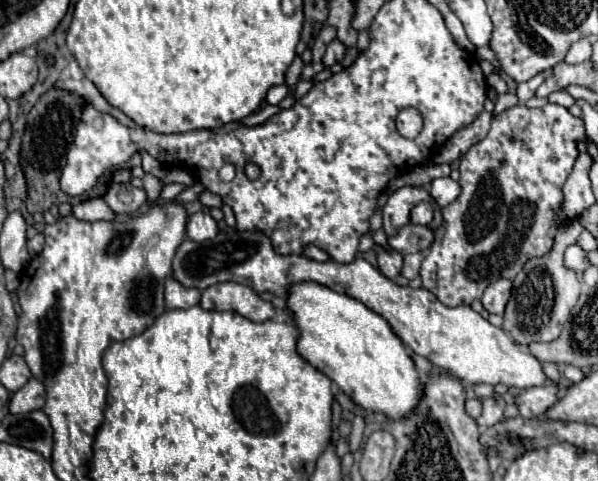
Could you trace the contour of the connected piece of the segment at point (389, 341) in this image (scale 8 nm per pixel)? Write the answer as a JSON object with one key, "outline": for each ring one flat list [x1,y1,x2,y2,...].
{"outline":[[319,283,293,285,287,297,287,305,293,311,293,323,299,329,299,355,307,359,315,369,325,373,333,383,337,383,353,403,361,405,369,413,383,413,393,421,413,413,413,405,417,405,417,397,421,397,421,379,403,341,393,333,391,325,381,315,367,309,361,301]]}

